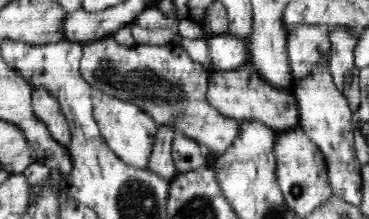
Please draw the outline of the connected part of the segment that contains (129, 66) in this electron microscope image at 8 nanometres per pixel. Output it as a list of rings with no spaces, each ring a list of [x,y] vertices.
[[[113,35],[105,36],[100,40],[83,44],[80,72],[93,89],[137,104],[139,108],[151,115],[158,127],[161,125],[174,127],[177,134],[195,140],[213,158],[223,155],[223,152],[227,151],[227,148],[239,134],[240,122],[219,114],[218,111],[212,109],[211,104],[207,101],[207,82],[210,80],[211,74],[209,69],[205,65],[191,60],[180,43],[175,44],[171,41],[164,45],[150,45],[148,43],[127,45],[117,42]]]

